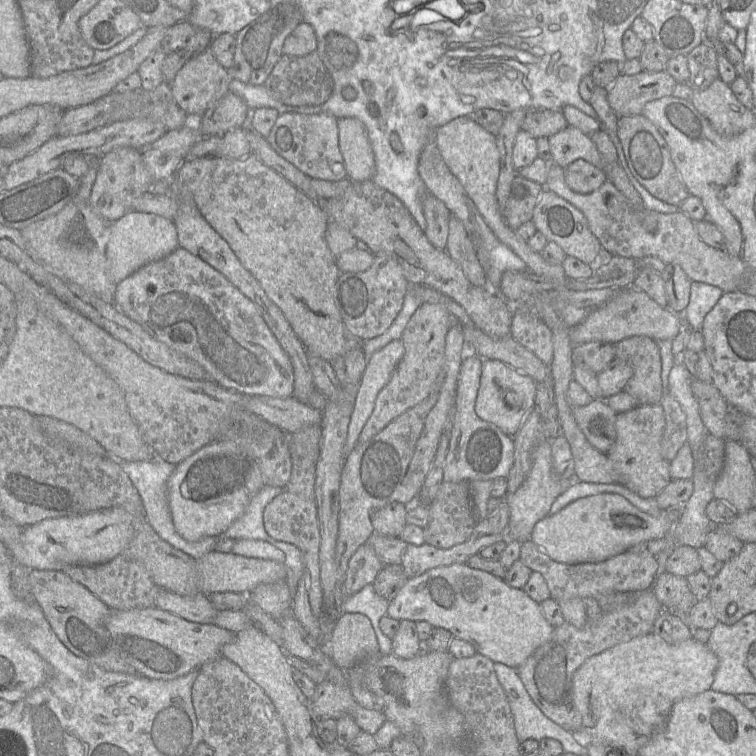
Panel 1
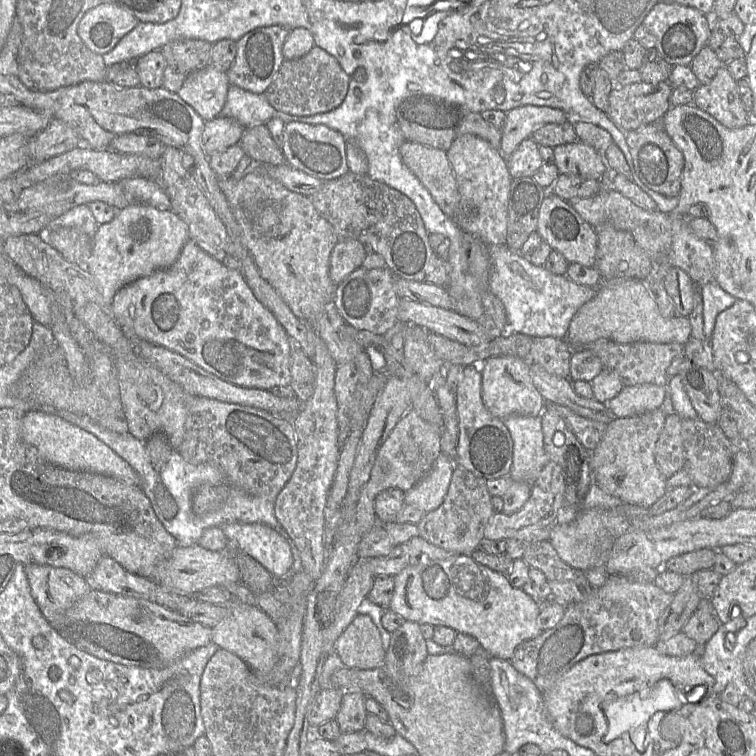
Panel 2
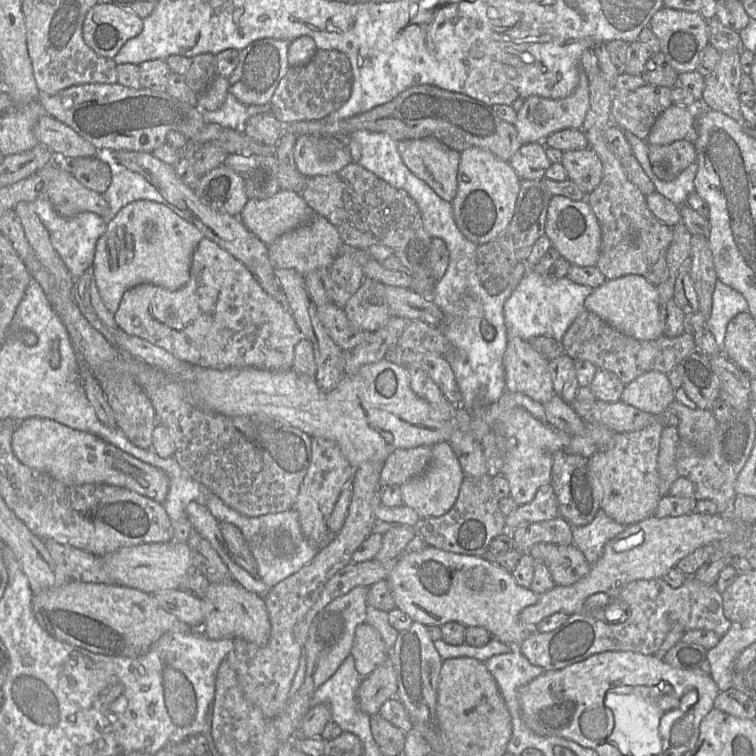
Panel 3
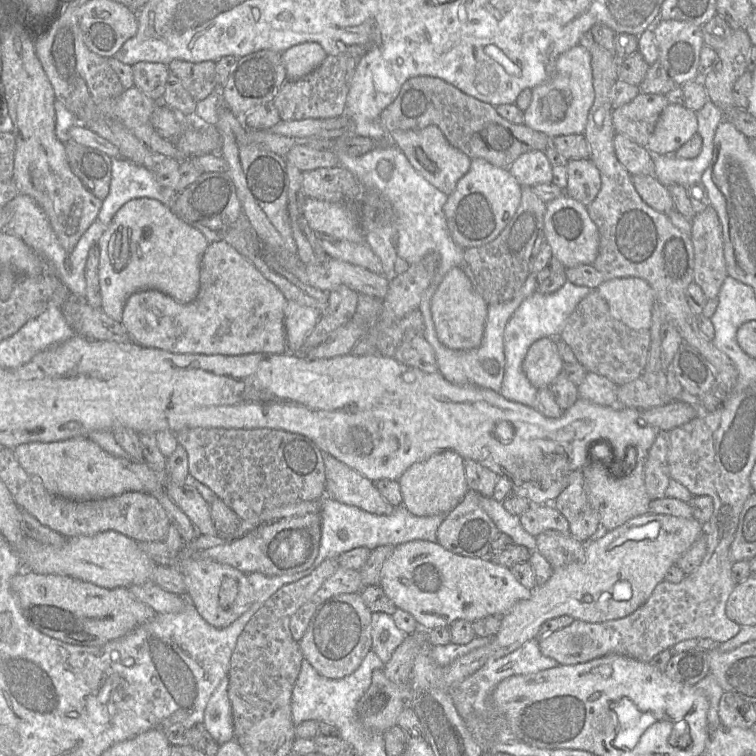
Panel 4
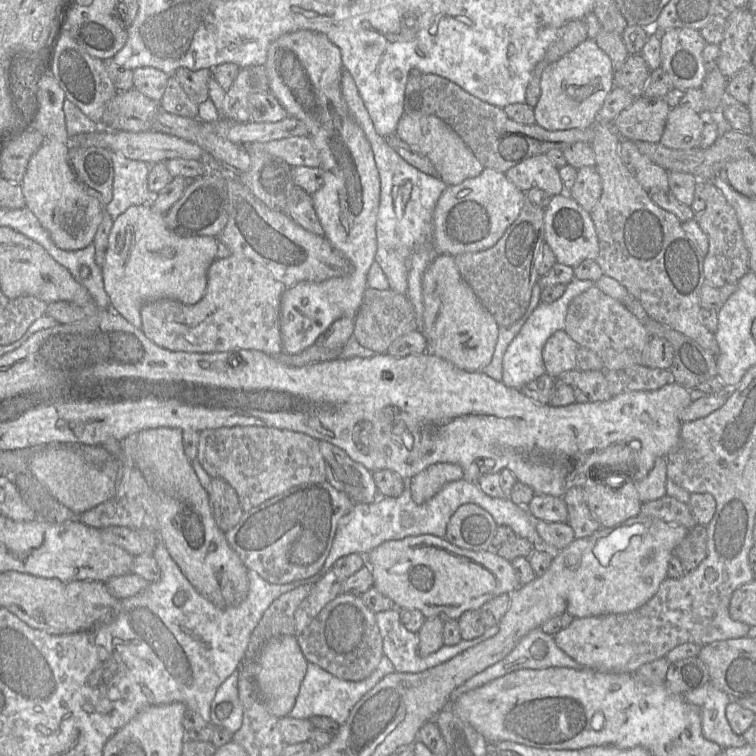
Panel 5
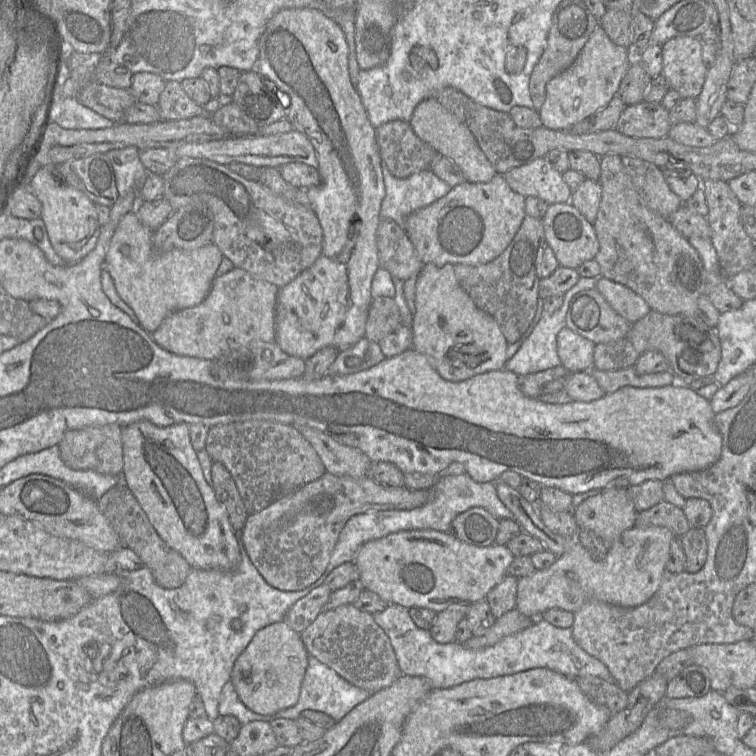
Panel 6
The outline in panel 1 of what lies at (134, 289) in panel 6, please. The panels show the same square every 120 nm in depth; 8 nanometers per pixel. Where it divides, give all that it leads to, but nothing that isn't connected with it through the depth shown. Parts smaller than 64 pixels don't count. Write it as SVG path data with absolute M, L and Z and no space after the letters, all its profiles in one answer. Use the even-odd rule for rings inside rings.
M129 211L111 223L106 247L107 274L115 284L119 284L141 267L165 258L178 247L178 233L174 221L156 214Z

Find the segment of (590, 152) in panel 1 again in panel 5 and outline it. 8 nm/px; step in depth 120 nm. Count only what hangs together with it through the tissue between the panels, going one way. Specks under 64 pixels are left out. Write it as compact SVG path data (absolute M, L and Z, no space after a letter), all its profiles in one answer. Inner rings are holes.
M595 166L578 169L576 180L572 188L566 190L566 194L590 213L602 194L602 181Z

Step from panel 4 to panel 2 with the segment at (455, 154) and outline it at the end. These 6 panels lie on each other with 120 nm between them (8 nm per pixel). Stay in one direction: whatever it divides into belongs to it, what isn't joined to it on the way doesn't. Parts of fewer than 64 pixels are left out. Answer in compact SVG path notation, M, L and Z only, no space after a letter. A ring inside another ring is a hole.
M406 140L400 146L400 155L441 210L455 220L460 194L446 151Z

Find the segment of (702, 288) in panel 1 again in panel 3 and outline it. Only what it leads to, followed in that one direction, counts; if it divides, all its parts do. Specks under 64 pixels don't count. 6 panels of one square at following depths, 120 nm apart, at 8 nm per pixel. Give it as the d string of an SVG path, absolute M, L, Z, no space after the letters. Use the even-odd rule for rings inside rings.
M717 280L712 297L712 310L706 325L715 338L719 354L724 354L724 340L729 321L737 314L748 311L745 297Z

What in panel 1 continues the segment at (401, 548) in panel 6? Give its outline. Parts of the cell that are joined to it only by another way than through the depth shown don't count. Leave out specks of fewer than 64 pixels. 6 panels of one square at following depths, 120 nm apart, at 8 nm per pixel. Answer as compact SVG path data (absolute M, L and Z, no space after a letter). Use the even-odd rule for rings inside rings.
M465 563L432 568L419 576L408 578L395 598L390 601L386 615L398 621L426 621L433 627L444 628L453 637L470 643L476 653L489 658L493 663L501 663L514 669L545 644L554 630L544 618L540 605L523 589L511 588L504 580L488 572L470 568Z

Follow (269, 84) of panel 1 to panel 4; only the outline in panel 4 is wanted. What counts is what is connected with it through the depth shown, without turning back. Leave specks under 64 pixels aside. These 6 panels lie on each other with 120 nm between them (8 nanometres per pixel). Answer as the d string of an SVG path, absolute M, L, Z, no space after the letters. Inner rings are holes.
M374 42L349 46L339 55L327 55L311 73L298 80L286 80L273 100L282 120L325 119L345 114L346 100L357 64L375 46Z

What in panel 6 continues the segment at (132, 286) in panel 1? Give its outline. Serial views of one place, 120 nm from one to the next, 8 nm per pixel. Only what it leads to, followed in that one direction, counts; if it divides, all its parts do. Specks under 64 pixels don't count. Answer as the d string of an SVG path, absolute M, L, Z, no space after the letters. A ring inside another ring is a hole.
M235 267L215 277L211 290L199 305L169 314L152 332L152 339L170 353L205 360L214 360L252 343L274 342L279 290L276 285Z

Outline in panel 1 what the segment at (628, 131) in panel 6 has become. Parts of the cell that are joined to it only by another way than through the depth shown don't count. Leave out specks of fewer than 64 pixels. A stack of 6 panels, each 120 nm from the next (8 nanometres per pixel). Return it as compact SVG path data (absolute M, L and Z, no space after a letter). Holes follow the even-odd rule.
M642 71L632 76L620 74L607 89L607 100L618 118L642 115L648 102L671 96L676 84L667 71Z

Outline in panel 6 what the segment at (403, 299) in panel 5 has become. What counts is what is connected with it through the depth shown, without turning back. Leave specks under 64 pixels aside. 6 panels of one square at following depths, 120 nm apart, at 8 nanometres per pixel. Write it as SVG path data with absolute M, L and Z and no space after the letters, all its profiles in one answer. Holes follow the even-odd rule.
M387 296L373 298L365 326L364 338L379 342L388 333L402 324L395 300Z

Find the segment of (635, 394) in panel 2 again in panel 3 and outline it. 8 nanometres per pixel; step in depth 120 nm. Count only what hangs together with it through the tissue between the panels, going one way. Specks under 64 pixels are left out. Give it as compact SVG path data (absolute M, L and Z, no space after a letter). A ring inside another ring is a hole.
M649 371L624 386L620 401L643 412L660 415L675 400L674 394L665 373Z

